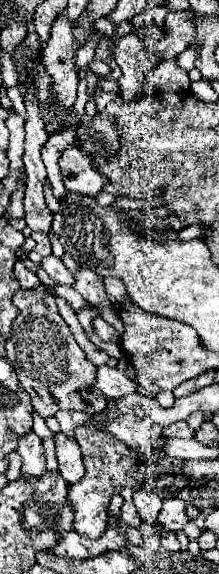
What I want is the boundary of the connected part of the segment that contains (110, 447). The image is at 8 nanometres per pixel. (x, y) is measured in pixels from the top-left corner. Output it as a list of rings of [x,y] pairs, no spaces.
[[[105,408],[103,412],[97,412],[93,414],[93,418],[89,420],[89,424],[81,424],[75,428],[75,440],[77,444],[81,446],[81,452],[83,452],[83,464],[85,464],[85,476],[75,482],[69,490],[69,502],[73,504],[73,510],[75,510],[75,530],[81,534],[81,536],[87,536],[87,538],[99,538],[105,528],[107,528],[107,508],[109,508],[109,502],[111,502],[111,496],[121,492],[123,488],[141,488],[143,482],[145,482],[145,456],[139,456],[137,452],[133,452],[129,446],[125,446],[121,440],[117,440],[109,430],[105,430],[105,424],[109,420],[109,408]]]

